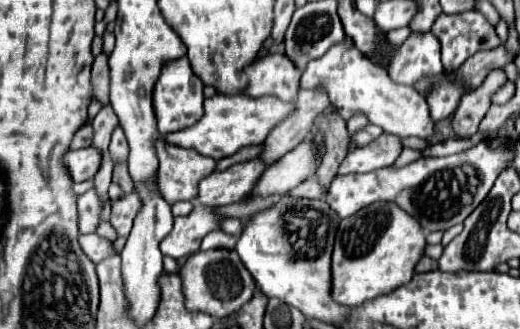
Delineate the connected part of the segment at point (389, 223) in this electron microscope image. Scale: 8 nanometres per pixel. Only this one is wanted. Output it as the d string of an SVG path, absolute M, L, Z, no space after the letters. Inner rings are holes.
M376 202L344 218L332 252L332 300L346 308L358 308L366 300L374 300L408 284L424 244L426 240L420 224L402 212L402 208L396 208L396 204Z

